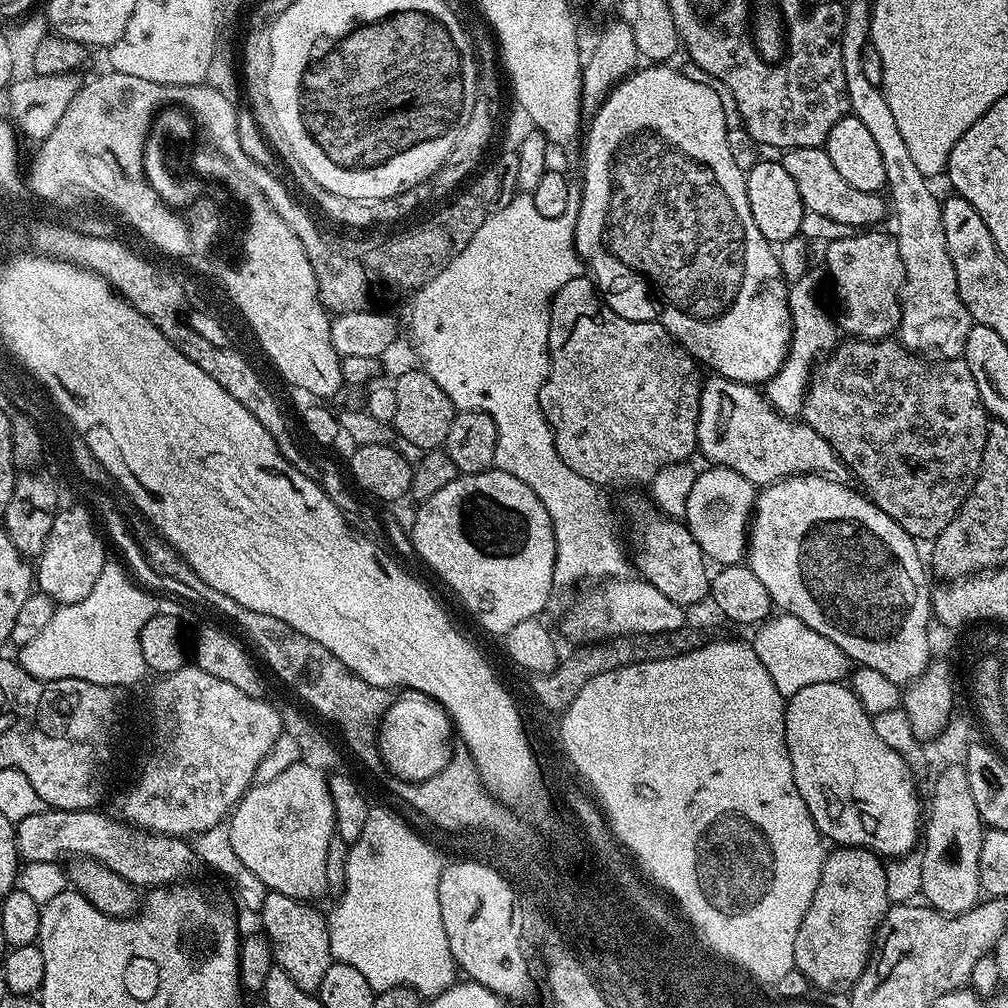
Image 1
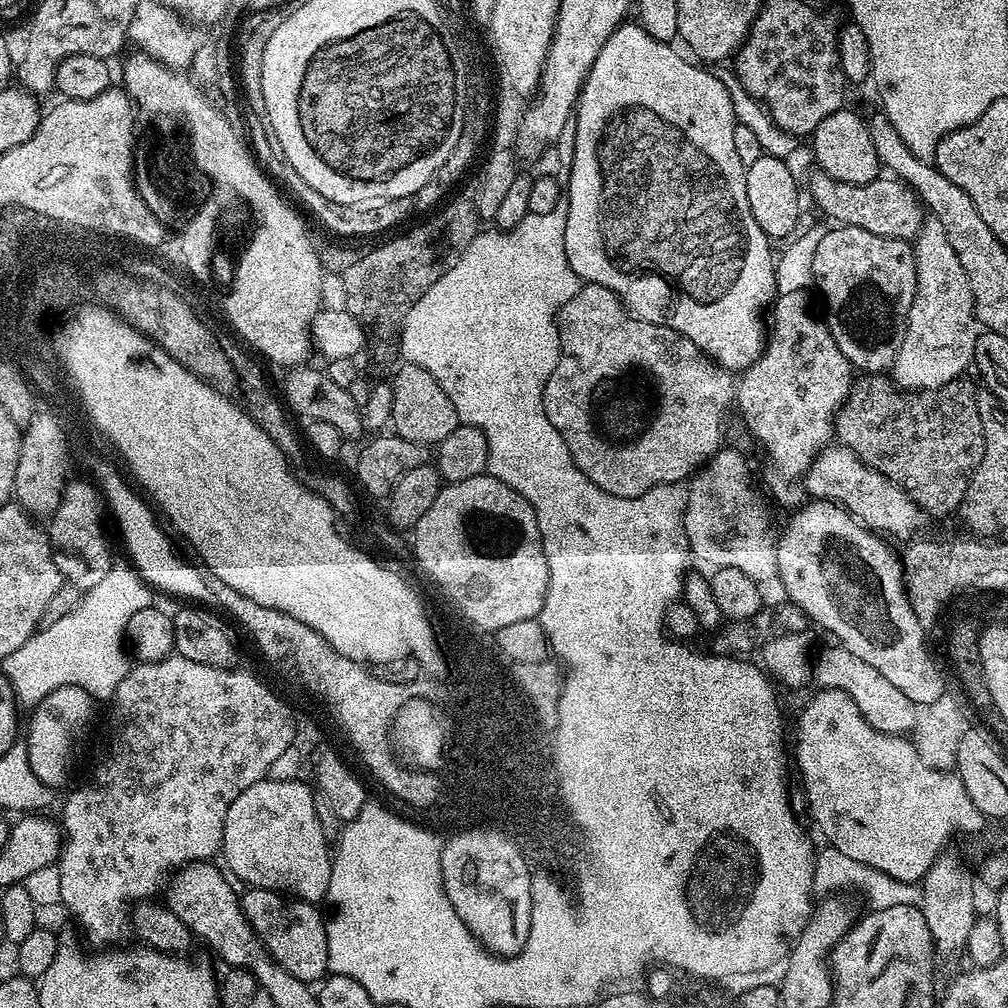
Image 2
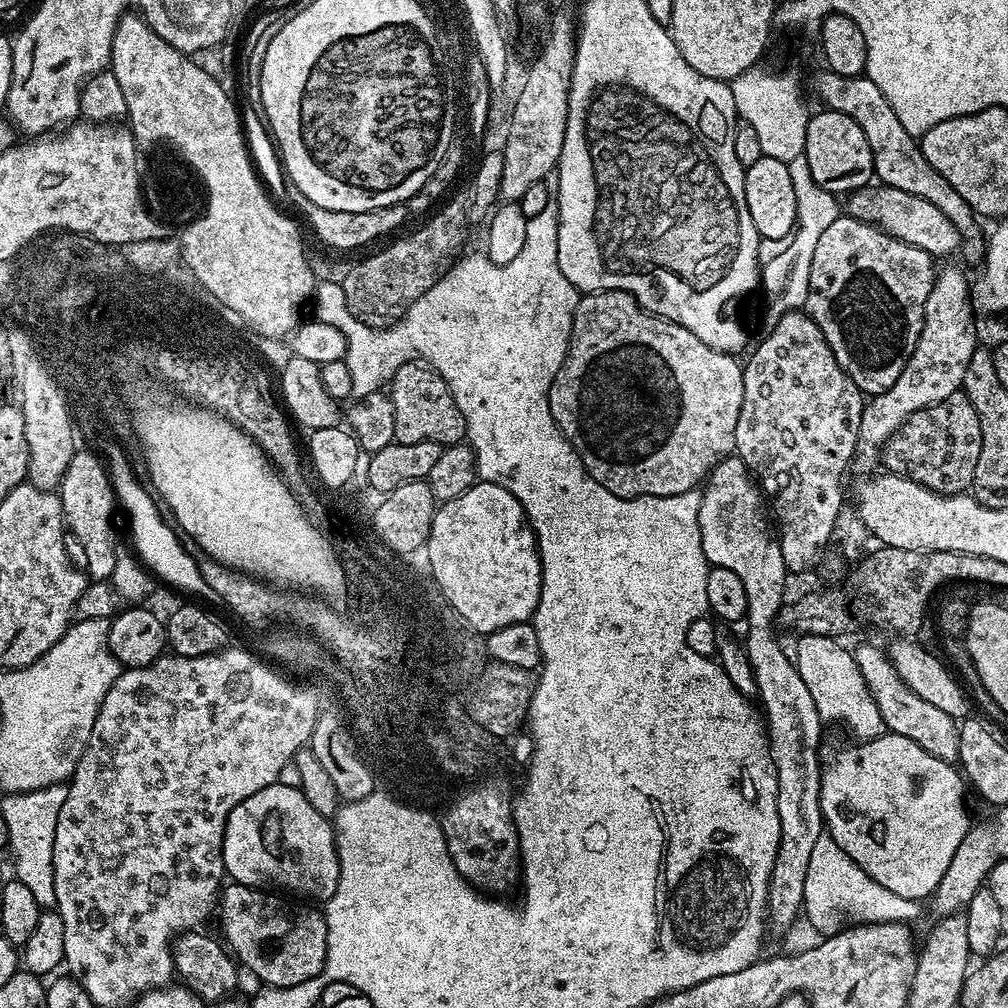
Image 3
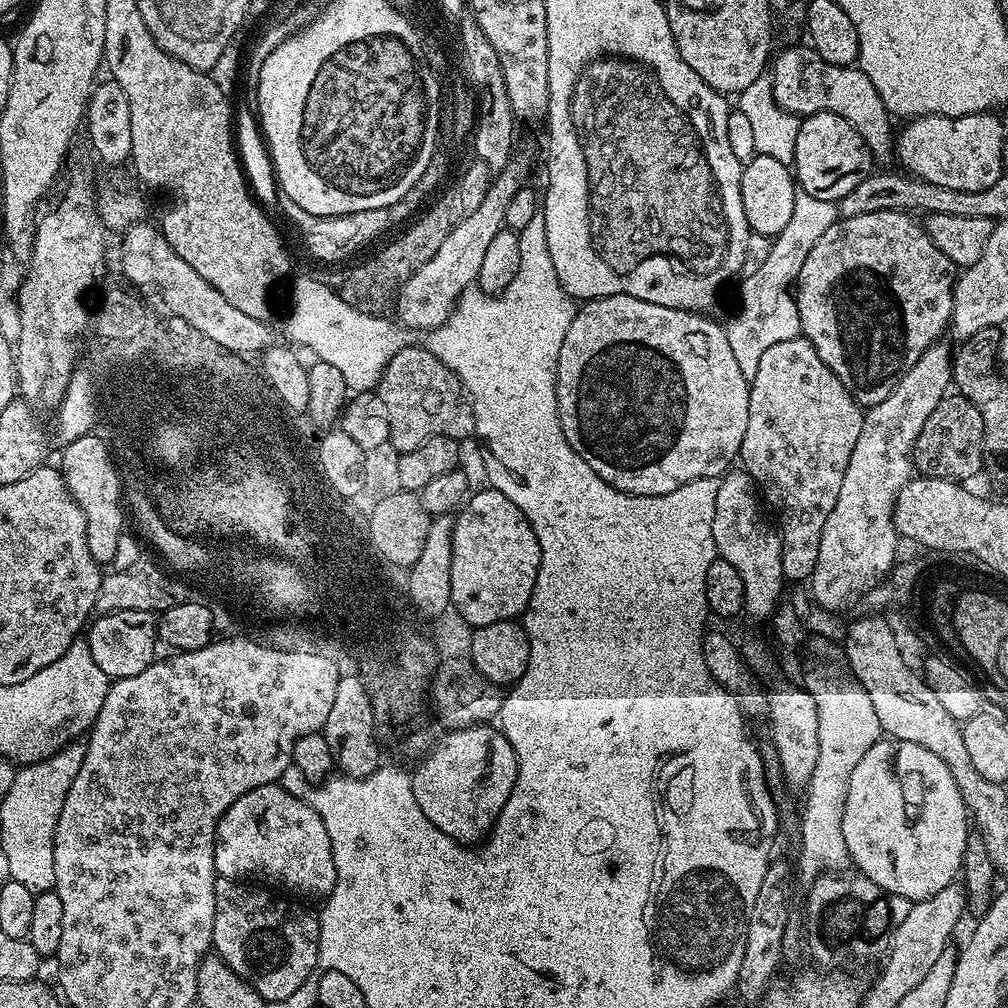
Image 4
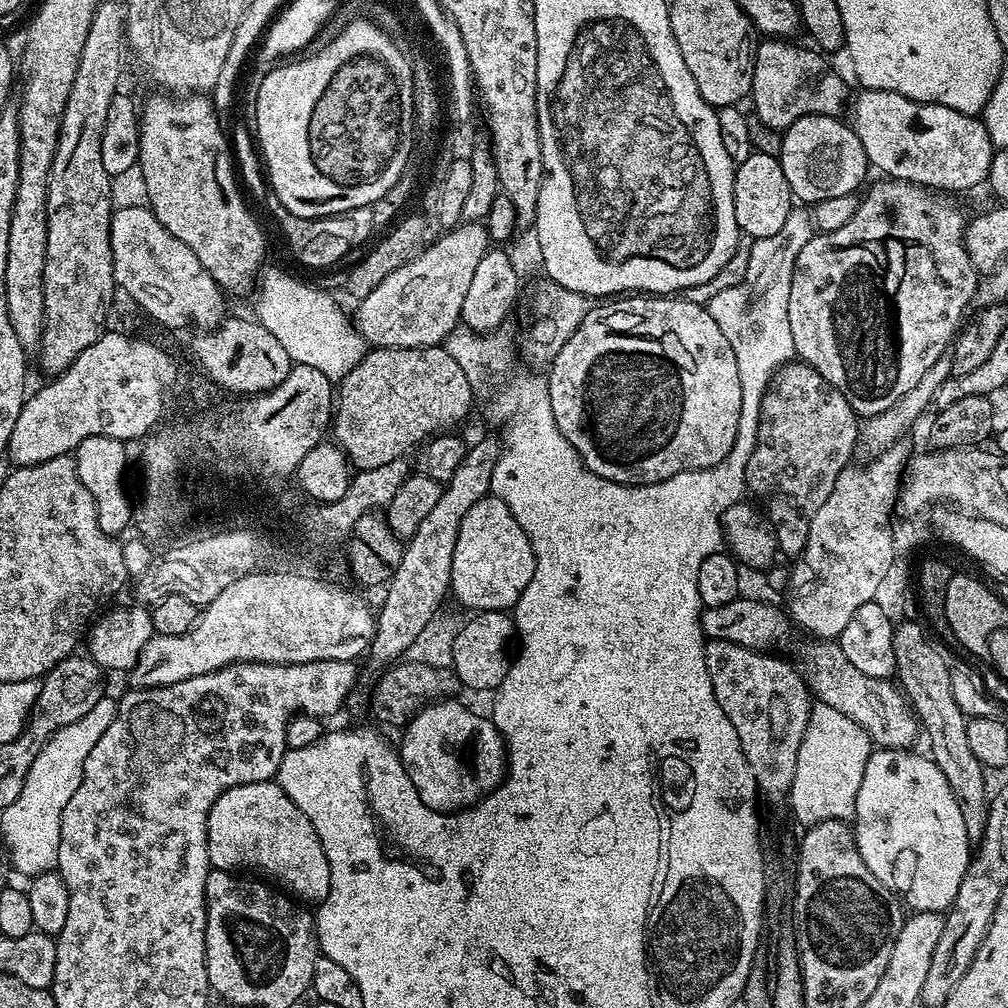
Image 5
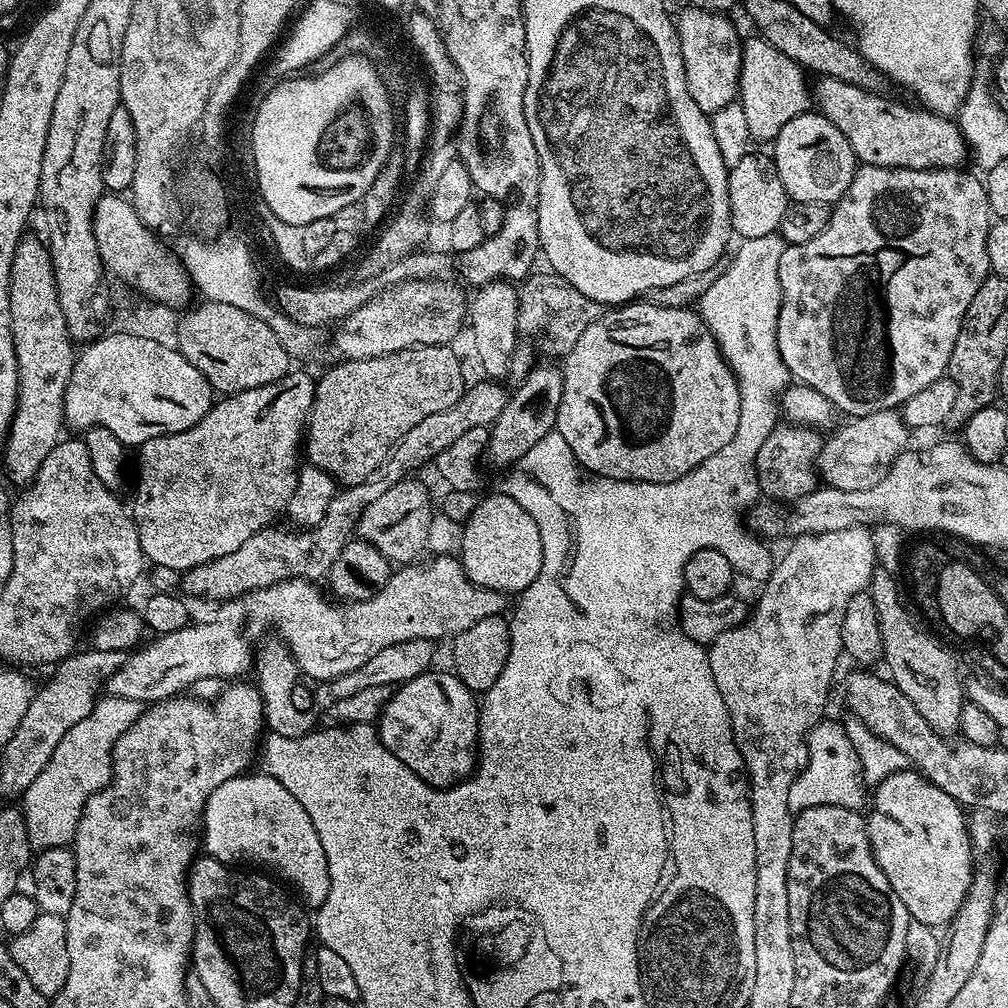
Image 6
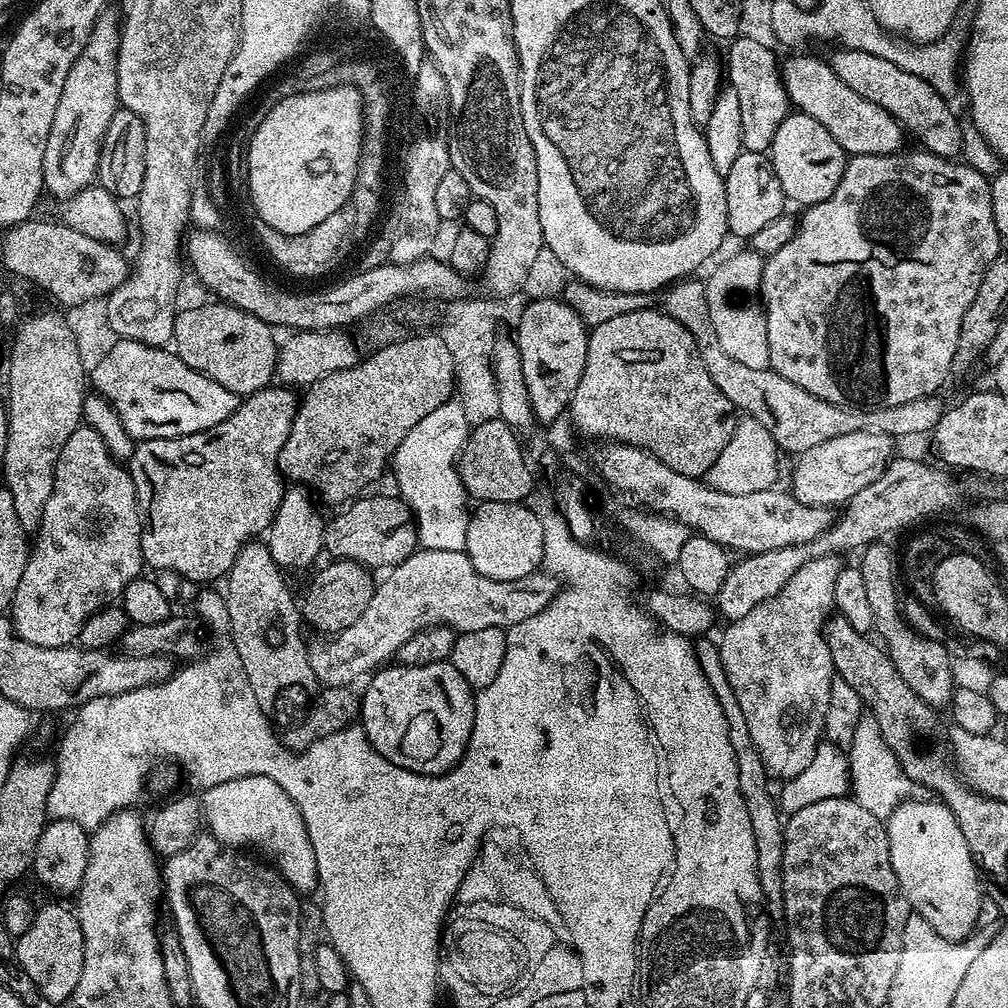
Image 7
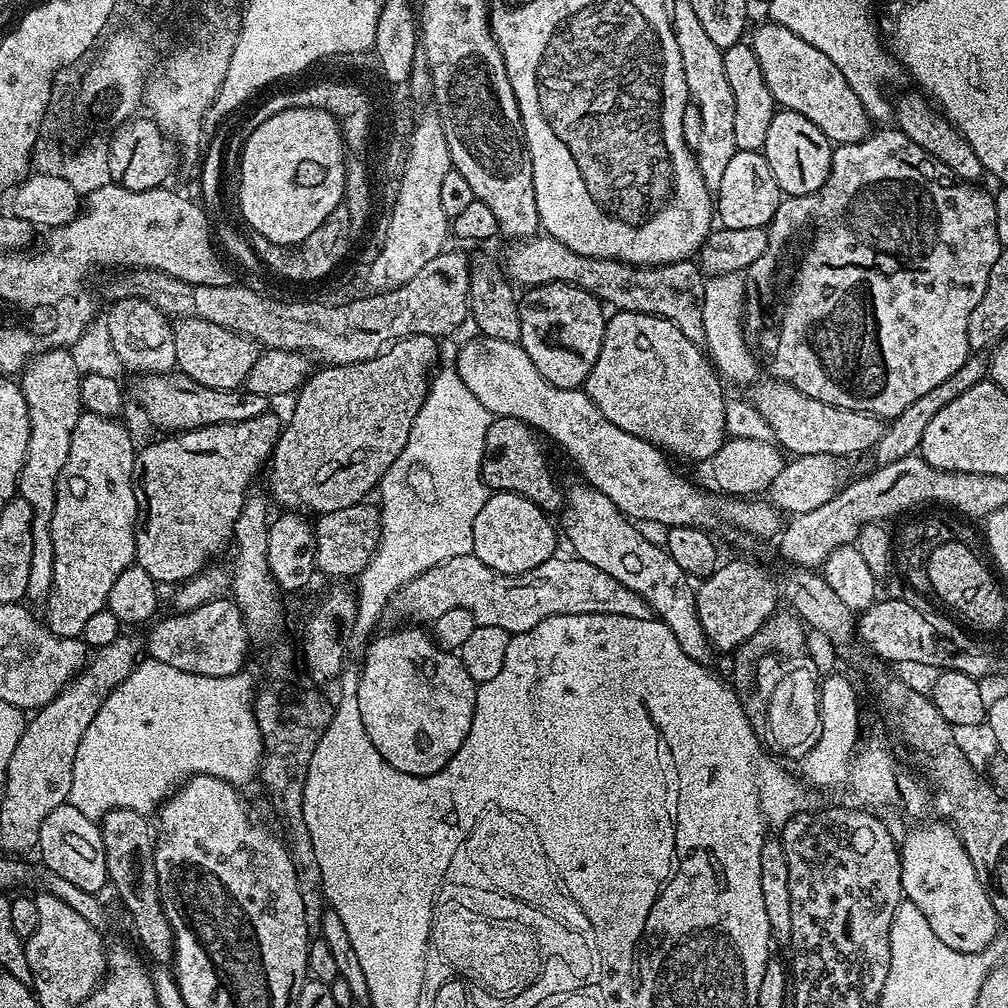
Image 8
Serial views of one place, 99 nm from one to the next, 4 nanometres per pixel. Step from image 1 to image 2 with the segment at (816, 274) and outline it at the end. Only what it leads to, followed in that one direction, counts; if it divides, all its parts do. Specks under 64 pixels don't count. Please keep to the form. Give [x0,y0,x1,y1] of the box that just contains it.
[736,289,854,510]

